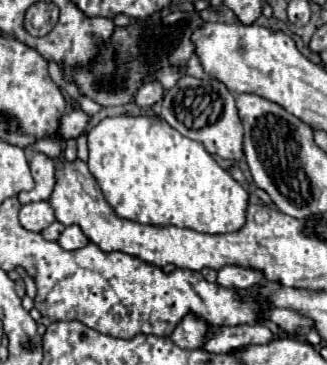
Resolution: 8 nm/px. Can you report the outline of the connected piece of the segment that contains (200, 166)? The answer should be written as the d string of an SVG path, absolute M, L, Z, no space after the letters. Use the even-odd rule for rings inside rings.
M107 117L99 125L95 125L89 135L89 171L97 179L107 203L115 209L115 213L123 219L155 225L155 227L181 227L193 229L199 233L233 233L239 231L247 221L249 193L237 183L225 169L217 165L217 161L205 151L205 147L197 141L183 137L179 131L169 127L167 121L159 117Z

